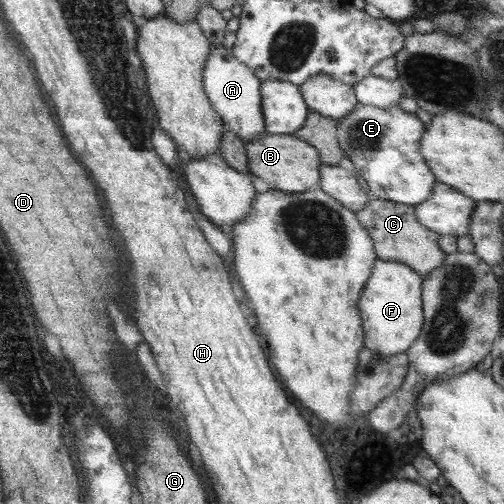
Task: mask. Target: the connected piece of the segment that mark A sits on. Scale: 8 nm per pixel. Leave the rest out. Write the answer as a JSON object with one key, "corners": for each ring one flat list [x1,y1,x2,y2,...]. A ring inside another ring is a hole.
{"corners":[[222,43,212,44,212,54,208,56,204,70,204,87,212,105,224,119,224,124,236,132,245,144,255,141,266,131,262,86,263,81,256,71,241,62,232,48,225,48]]}

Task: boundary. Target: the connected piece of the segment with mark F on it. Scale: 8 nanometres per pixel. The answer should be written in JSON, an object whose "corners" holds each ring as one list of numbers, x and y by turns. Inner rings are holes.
{"corners":[[378,258,361,293,360,315,364,322,365,347,383,356,407,353,424,329,424,277,405,263]]}

